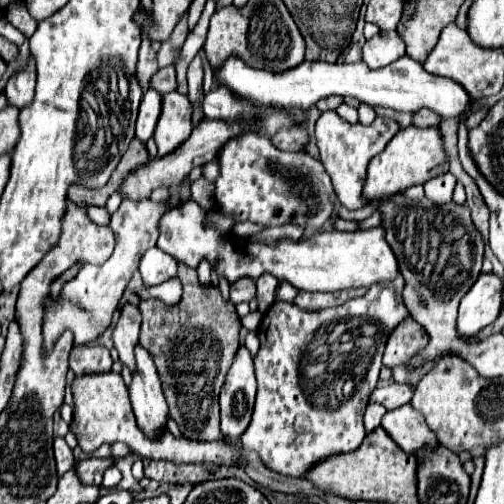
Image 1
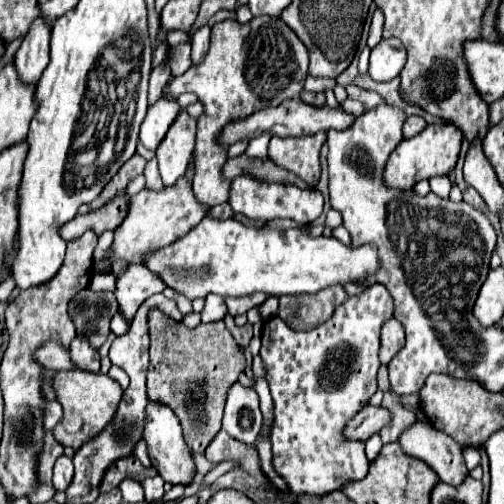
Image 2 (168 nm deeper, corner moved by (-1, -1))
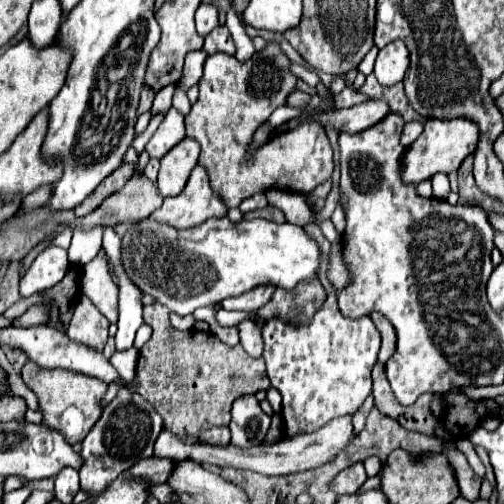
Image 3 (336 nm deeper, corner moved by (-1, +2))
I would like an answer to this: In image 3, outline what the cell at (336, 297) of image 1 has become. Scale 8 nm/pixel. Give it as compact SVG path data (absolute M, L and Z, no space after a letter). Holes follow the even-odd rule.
M318 279L308 281L306 285L298 285L292 291L276 289L272 299L258 311L258 317L270 319L280 317L286 323L292 325L304 325L308 323L314 313L322 307L326 301L326 289Z

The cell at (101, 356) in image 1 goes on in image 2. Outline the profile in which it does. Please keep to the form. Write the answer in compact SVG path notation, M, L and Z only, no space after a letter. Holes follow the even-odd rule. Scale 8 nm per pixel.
M74 338L70 344L70 356L72 356L72 362L76 364L76 368L100 372L100 354L96 348L90 346L88 340Z

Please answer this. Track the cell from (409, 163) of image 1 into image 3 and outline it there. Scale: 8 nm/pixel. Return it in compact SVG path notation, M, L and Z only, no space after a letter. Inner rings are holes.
M428 119L424 125L424 133L406 149L402 157L400 177L404 183L420 183L424 179L432 179L436 173L452 173L460 167L460 163L476 149L478 143L478 125L470 119Z

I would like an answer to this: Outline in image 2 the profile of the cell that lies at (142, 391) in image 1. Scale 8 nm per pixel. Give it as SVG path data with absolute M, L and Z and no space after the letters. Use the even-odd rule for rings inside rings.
M150 402L146 408L146 430L144 430L144 440L148 442L148 454L152 458L152 466L158 470L158 474L164 478L164 482L176 486L188 486L192 484L194 476L196 476L196 466L192 460L192 450L188 448L188 444L182 438L182 428L178 424L178 418L174 416L174 412L158 402Z

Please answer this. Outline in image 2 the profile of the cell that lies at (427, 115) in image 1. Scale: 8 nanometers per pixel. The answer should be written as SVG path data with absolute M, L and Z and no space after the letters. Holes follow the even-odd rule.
M410 116L406 122L404 122L404 138L412 138L416 134L420 134L422 130L426 128L426 122L422 116Z

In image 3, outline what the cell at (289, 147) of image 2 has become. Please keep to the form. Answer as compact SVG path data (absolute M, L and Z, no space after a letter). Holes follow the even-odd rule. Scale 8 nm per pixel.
M276 41L266 43L266 47L262 51L256 51L248 61L238 61L234 55L228 55L228 53L214 53L214 55L208 55L204 63L204 75L198 81L198 89L200 89L198 101L194 103L192 111L186 115L186 135L198 139L198 143L202 145L198 165L206 169L212 191L220 195L226 207L238 207L242 199L258 191L266 191L268 187L308 193L332 175L332 169L334 169L332 149L330 149L324 127L315 121L304 121L292 130L271 137L266 145L262 145L256 153L252 153L252 157L248 155L248 145L252 141L254 131L270 117L270 113L276 107L284 105L288 95L296 89L298 77L290 71L290 65L292 61L288 59L288 55L282 51L282 47Z

